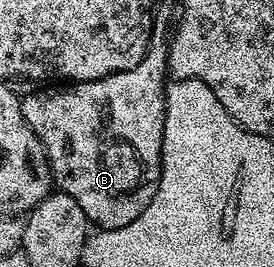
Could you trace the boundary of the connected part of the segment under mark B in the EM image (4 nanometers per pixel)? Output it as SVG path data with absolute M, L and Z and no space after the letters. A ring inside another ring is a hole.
M150 33L147 52L143 56L143 60L139 60L139 64L135 64L135 68L124 70L118 74L112 74L106 78L100 78L94 82L65 84L62 85L62 90L37 88L34 89L37 90L34 94L24 95L21 98L23 120L33 130L36 138L41 142L41 147L45 150L45 156L49 159L49 173L53 176L56 189L62 194L71 196L71 200L75 200L75 204L79 204L79 208L83 208L83 212L89 217L90 223L102 230L114 230L115 228L123 228L127 224L131 224L131 220L138 218L143 212L143 208L147 208L147 204L151 204L151 200L159 188L163 120L165 119L165 88L167 85L167 38L166 35L163 36L157 33Z

